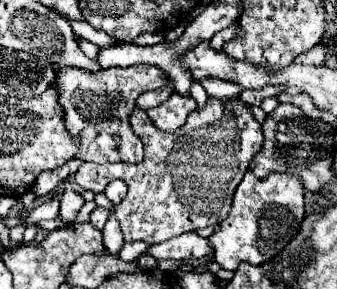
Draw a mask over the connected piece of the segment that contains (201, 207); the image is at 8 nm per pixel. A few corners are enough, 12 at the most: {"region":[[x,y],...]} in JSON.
{"region":[[240,97],[176,133],[132,111],[142,163],[82,163],[82,189],[128,185],[124,241],[162,243],[228,215],[264,141]]}

